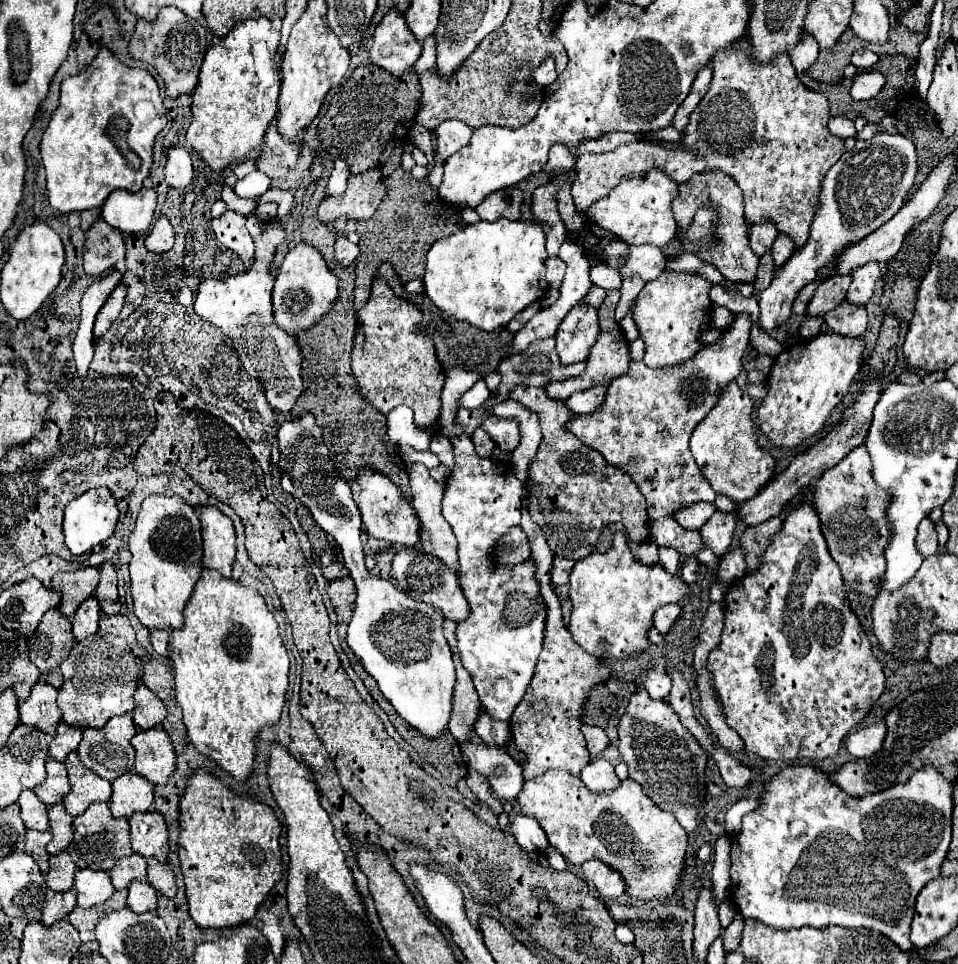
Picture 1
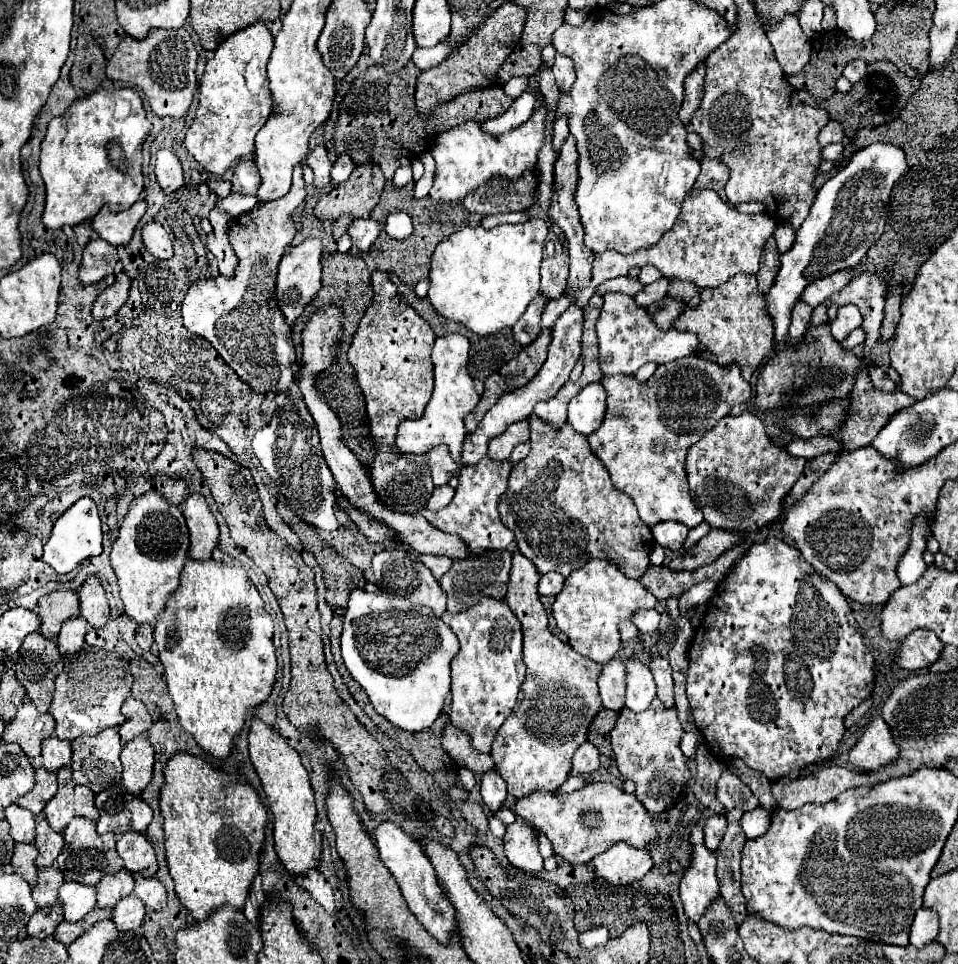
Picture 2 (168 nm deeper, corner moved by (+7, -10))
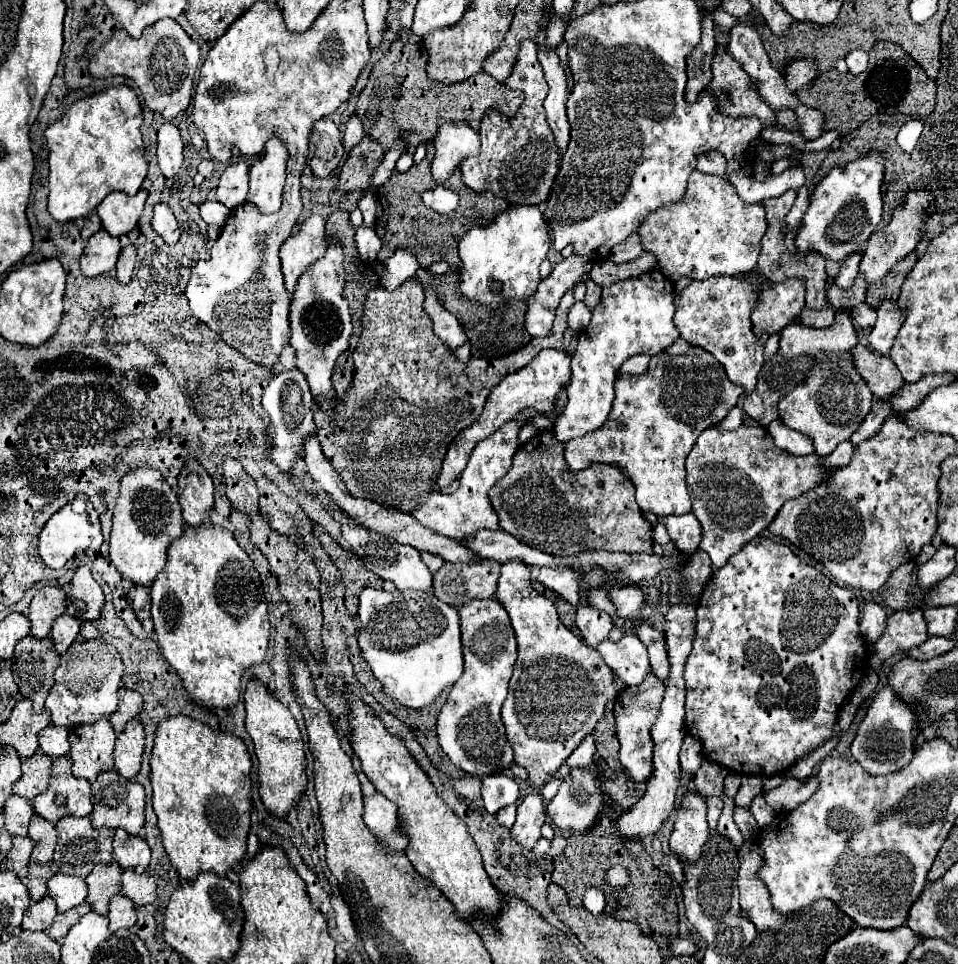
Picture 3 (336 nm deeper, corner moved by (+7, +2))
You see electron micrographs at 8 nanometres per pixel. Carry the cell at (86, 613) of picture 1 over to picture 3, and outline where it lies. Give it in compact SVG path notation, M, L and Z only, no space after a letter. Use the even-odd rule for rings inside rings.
M69 614L59 616L53 622L53 630L51 630L51 638L53 638L55 650L59 654L63 654L73 644L73 640L77 638L77 634L79 634L79 622L75 618L71 618Z

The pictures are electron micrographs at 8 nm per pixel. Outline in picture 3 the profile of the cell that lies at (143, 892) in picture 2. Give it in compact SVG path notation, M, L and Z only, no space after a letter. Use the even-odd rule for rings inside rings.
M123 870L121 892L135 904L151 904L157 896L157 884L149 874L133 874L133 870Z

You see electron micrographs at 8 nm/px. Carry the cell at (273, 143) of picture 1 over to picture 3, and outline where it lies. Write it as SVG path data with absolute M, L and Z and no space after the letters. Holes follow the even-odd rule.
M237 160L225 168L217 184L217 200L227 208L237 208L245 202L245 190L249 186L249 166Z

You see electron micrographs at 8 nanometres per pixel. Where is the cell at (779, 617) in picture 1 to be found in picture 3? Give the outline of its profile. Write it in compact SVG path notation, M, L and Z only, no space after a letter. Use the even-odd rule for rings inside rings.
M757 536L749 544L745 544L737 554L733 554L733 558L729 558L729 562L713 574L713 578L707 582L705 590L699 596L697 636L685 666L685 682L687 682L685 730L701 744L705 758L711 762L717 762L735 774L753 774L761 778L777 776L789 770L801 756L811 754L815 748L819 748L833 736L837 712L845 702L845 698L861 684L865 670L869 670L869 654L865 640L859 632L859 602L855 594L847 588L839 588L837 584L833 584L817 568L805 564L799 556L795 556L787 546Z

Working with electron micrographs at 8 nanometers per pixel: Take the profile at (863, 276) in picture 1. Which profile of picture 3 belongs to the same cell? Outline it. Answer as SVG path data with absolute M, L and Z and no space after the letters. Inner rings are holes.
M845 310L837 312L837 322L831 328L819 330L793 322L781 332L781 356L807 354L815 360L815 366L805 376L801 386L793 388L779 400L779 420L787 428L807 434L813 440L815 452L819 456L829 456L839 442L849 440L871 410L873 394L865 380L857 374L855 360L851 356L851 350L857 346L857 342L857 330L853 328L853 322Z

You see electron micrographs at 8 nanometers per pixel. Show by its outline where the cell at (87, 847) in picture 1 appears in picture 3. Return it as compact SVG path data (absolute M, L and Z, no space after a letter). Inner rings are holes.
M77 816L61 818L55 824L55 830L57 830L57 844L55 844L55 852L53 852L53 862L57 864L61 874L85 878L89 874L89 870L93 868L93 864L97 864L97 862L111 864L113 862L113 834L115 834L115 830L109 830L109 828L93 830L89 818L77 818Z

